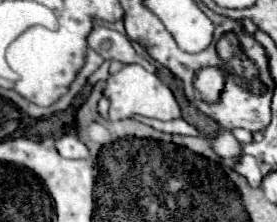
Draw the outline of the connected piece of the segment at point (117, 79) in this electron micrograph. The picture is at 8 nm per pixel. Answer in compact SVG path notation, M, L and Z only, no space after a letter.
M125 65L119 73L111 75L107 79L105 95L111 101L111 107L109 107L111 121L127 119L133 115L145 115L145 117L153 117L153 119L161 119L161 121L171 121L171 119L181 117L181 109L171 93L171 89L165 83L161 83L155 73L145 71L141 65Z

